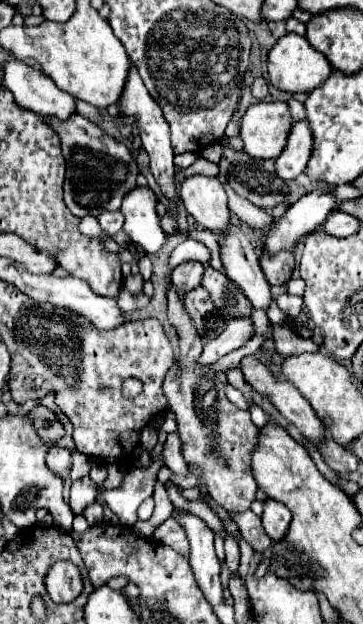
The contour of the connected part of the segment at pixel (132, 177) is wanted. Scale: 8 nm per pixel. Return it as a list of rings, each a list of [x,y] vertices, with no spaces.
[[[79,114],[69,118],[69,122],[57,122],[57,118],[49,118],[47,122],[61,136],[63,156],[67,160],[67,178],[63,186],[67,208],[79,218],[87,214],[99,216],[105,210],[119,210],[125,194],[137,186],[139,168],[131,150]]]

